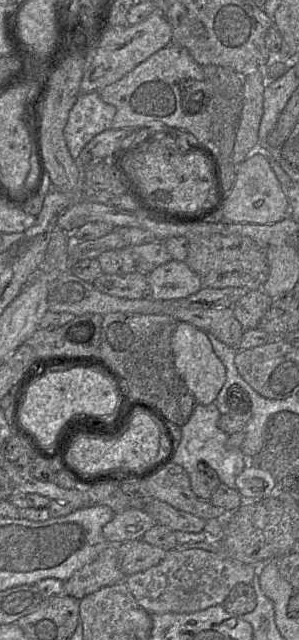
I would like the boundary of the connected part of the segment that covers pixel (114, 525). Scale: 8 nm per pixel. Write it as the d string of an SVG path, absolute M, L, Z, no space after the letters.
M128 507L115 516L102 529L103 536L109 544L142 539L146 531L155 526L157 521L144 511Z

